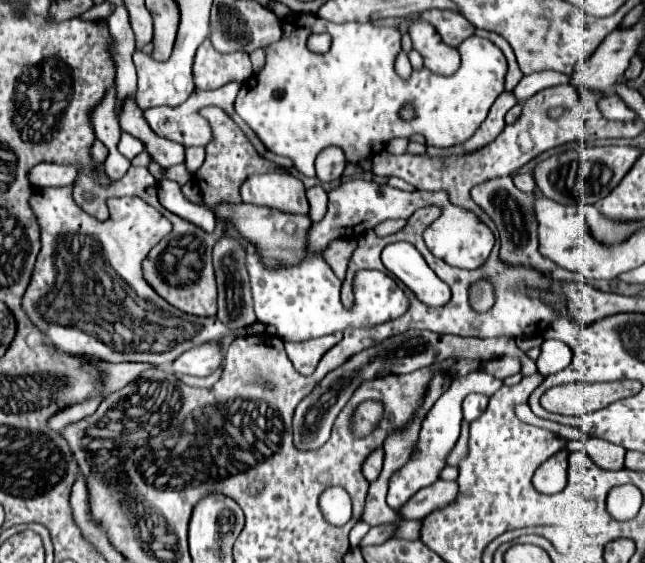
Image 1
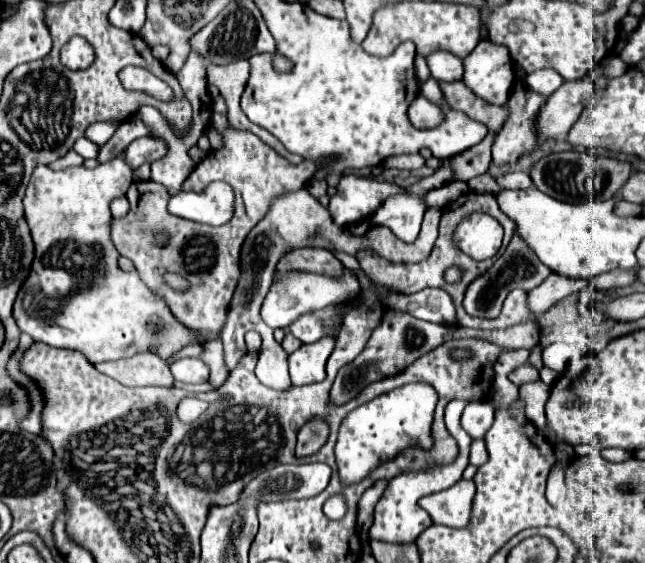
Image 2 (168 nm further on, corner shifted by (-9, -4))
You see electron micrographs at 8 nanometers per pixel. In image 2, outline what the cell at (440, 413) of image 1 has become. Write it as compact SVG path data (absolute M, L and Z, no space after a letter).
M454 399L446 405L446 415L444 415L444 423L448 433L456 439L458 443L458 457L454 459L454 463L446 463L440 467L432 467L426 471L408 471L402 475L396 475L394 479L390 479L386 493L382 495L382 499L376 505L376 519L370 527L370 537L372 539L380 539L380 541L390 541L390 543L408 543L408 541L416 541L416 537L428 527L432 525L432 519L428 517L428 513L418 505L418 499L424 495L430 495L434 491L442 491L452 487L456 481L460 481L462 471L468 465L468 453L470 453L470 443L472 437L468 433L464 433L462 425L460 425L460 415L464 411L464 407L468 405L468 401L464 399Z

